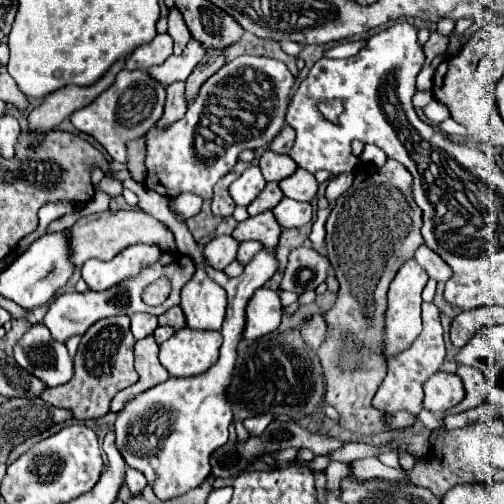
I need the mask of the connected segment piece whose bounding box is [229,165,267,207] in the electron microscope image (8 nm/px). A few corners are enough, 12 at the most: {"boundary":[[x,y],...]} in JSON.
{"boundary":[[257,165],[231,183],[235,205],[247,207],[265,187]]}

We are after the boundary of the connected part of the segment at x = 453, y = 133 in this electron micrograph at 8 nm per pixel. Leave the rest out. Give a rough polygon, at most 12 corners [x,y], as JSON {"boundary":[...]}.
{"boundary":[[447,119],[439,129],[449,137],[463,137],[467,129],[453,119]]}

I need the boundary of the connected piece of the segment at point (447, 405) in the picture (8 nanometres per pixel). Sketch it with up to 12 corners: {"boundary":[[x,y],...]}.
{"boundary":[[435,373],[423,385],[423,407],[445,413],[463,397],[463,381]]}

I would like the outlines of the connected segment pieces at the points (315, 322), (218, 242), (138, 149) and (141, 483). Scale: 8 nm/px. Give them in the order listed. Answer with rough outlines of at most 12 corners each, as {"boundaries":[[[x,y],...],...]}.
{"boundaries":[[[321,315],[307,319],[301,327],[305,343],[317,351],[327,335]],[[231,235],[205,245],[205,259],[223,271],[237,255],[239,241]],[[145,137],[129,141],[127,169],[145,181]],[[137,469],[125,471],[125,485],[139,495],[147,479]]]}

